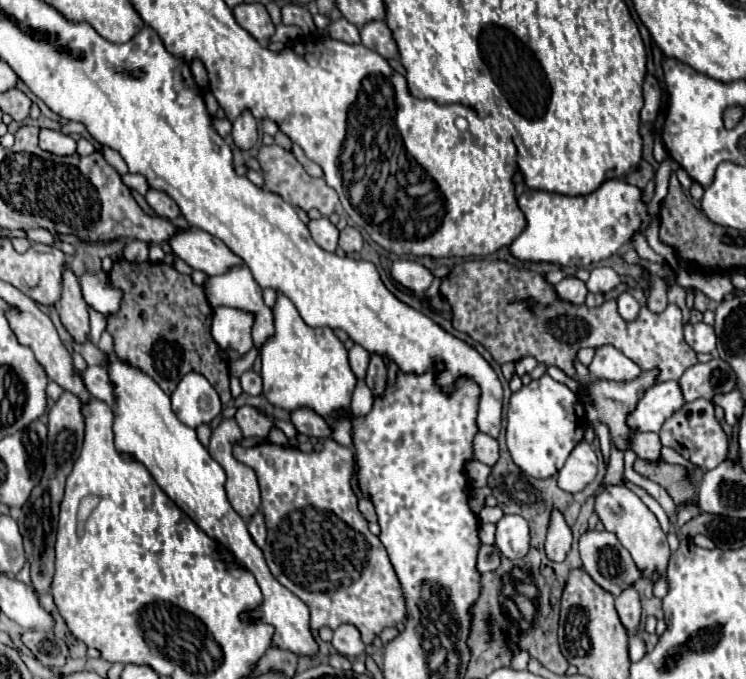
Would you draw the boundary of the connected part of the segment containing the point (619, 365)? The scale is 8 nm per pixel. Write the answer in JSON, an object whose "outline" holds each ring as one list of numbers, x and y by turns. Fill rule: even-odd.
{"outline":[[599,346,595,350,595,358,589,366,589,372,597,380,625,382,639,376,639,366,615,346]]}

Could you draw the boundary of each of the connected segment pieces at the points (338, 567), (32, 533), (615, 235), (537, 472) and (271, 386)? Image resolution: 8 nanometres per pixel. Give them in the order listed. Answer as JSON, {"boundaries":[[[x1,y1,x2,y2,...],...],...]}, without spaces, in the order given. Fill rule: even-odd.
{"boundaries":[[[325,440,325,448,321,452,311,452,311,454,305,454,297,448,285,448,285,446,275,446,271,442,261,442,259,446,255,448,245,448,241,444,237,444,233,448,233,456,251,466,259,478,259,488,261,488,261,512,265,514,265,524,267,524,267,544,263,546,263,554,265,554,265,560,267,560,267,566,271,570,271,574,285,586,289,588,295,596,299,596,311,610,311,630,317,632,319,628,323,626,329,626,329,628,337,628,341,624,353,624,359,628,361,632,361,638,363,642,369,646,373,636,379,634,383,628,387,626,397,626,401,622,405,622,407,618,407,608,405,608,405,596,401,594,401,584,397,582,397,574,393,570,393,564,389,562,389,556,387,556,387,550,385,546,381,544,381,540,369,532,369,526,367,526,367,520,363,518,363,514,359,512,357,508,357,496,353,492,353,466,355,466,355,460,353,460,353,452,351,448,345,448,341,444,337,444,335,440]],[[63,392,61,398,49,410,49,440,47,440,47,454,45,454,45,470,41,482,33,488,29,496,27,510,21,508,17,514,17,524,25,542,27,562,31,566,31,584,39,594,47,594,55,574,55,536,57,536,57,520,59,520,59,504,63,500,65,480,71,474,71,468,81,452,83,446,83,414,81,414,81,400,71,394]],[[605,180,597,190,585,196,563,196,545,190,525,190,519,196,519,208,527,218,527,228,511,244,511,254,519,260,553,262,561,266,591,266,617,254,635,232,649,226,649,206,643,202,643,190,625,180]],[[543,374,511,394,507,408,507,450,525,474,533,478,551,478,563,468,571,450,583,440,585,422,587,414,579,396,549,374]],[[279,294,275,310,275,334,261,348,263,360,263,396,283,410,309,408,319,416,329,416,335,410,349,408,355,374,349,368,347,348,331,328,311,328,303,322,293,302]]]}

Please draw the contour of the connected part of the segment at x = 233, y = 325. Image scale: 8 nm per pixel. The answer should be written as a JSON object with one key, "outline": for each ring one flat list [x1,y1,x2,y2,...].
{"outline":[[219,306,213,314,211,334,223,350,233,350,237,356,245,356,253,346,251,326,253,314,245,314,245,310,233,310,229,306]]}

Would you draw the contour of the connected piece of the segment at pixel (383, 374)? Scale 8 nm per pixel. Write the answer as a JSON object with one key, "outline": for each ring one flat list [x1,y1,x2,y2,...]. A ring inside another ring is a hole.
{"outline":[[377,354,371,356,365,380,367,380,367,386,373,390,375,396,383,396,385,382,387,382,387,370,385,370,385,364,383,364,381,356,377,356]]}

